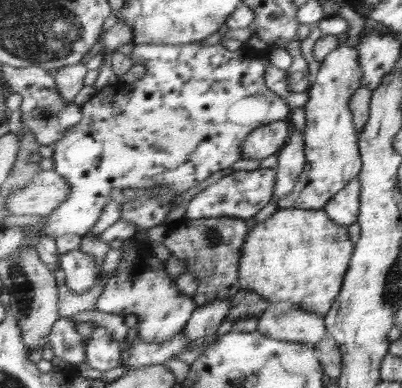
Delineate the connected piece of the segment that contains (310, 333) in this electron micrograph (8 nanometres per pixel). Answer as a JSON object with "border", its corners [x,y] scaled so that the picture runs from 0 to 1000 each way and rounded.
{"border":[[[719,778],[672,781],[654,802],[649,817],[639,820],[639,851],[669,869],[689,871],[699,879],[744,879],[759,889],[786,892],[813,863],[813,832],[806,817],[794,809],[771,807],[764,799],[749,799]]]}

